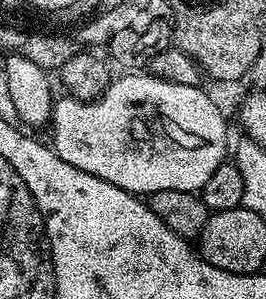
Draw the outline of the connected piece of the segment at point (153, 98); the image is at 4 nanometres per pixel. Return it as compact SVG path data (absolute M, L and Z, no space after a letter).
M127 72L122 76L124 78L116 77L111 85L107 87L105 93L93 102L82 102L70 96L63 96L60 102L58 99L54 103L49 123L49 131L51 130L49 142L57 157L69 164L73 164L73 168L81 168L81 172L89 172L93 176L97 176L117 188L128 190L130 194L136 196L149 196L153 192L161 192L162 190L202 191L205 180L209 180L209 176L213 176L213 172L217 172L217 168L229 154L227 122L223 119L223 114L219 111L218 104L199 86L186 86L185 84L167 82L165 79L155 77L151 72Z

